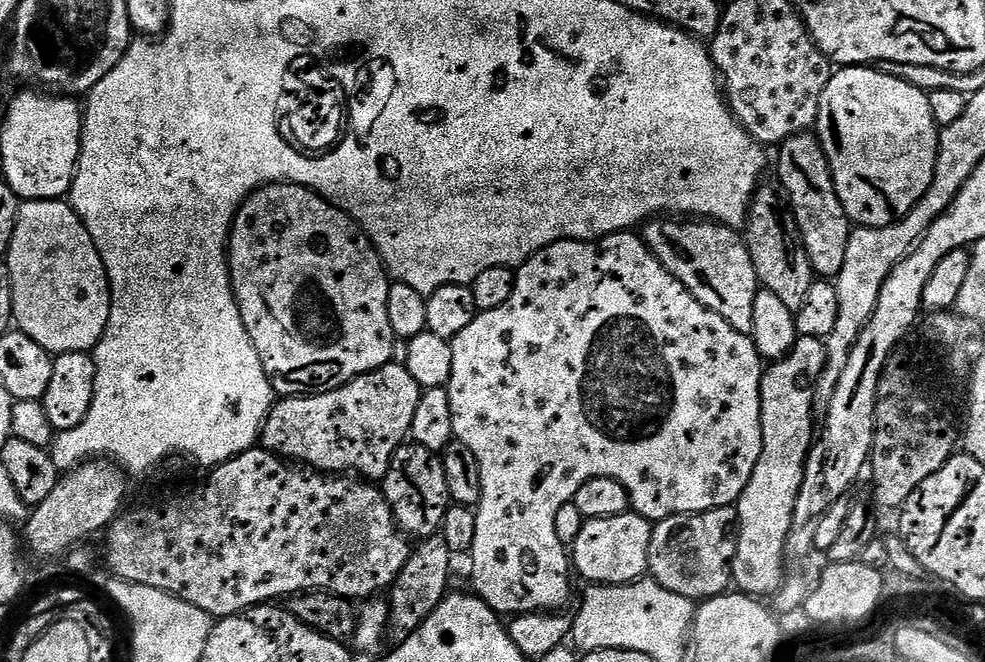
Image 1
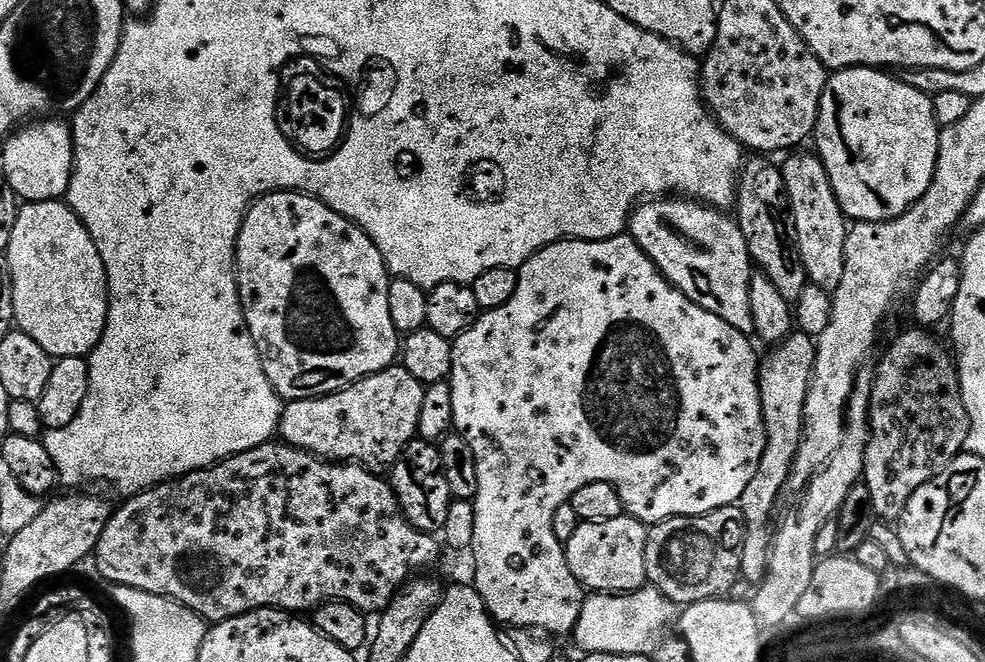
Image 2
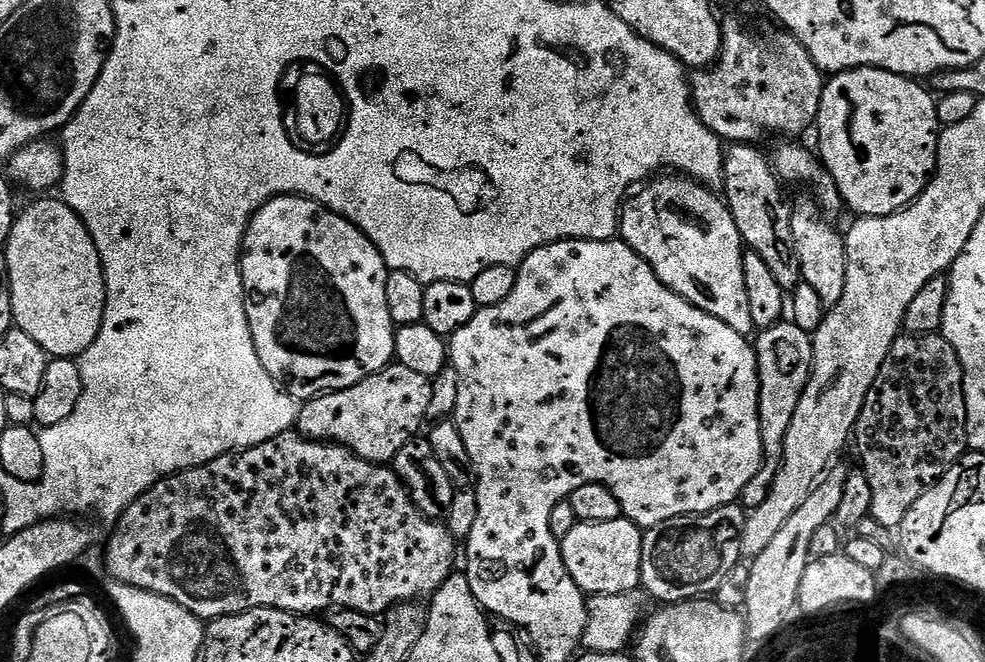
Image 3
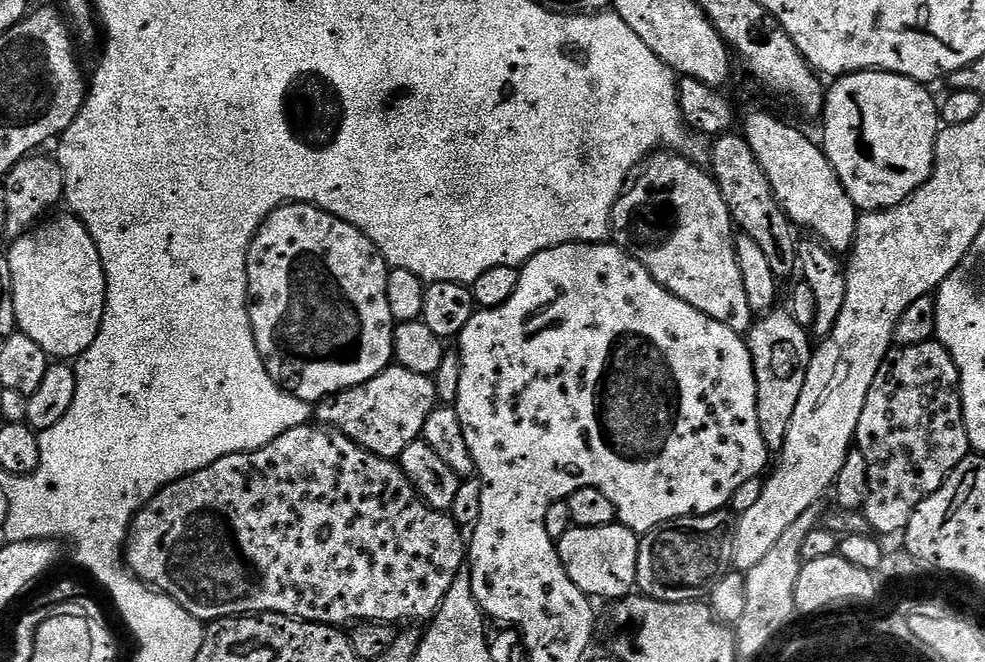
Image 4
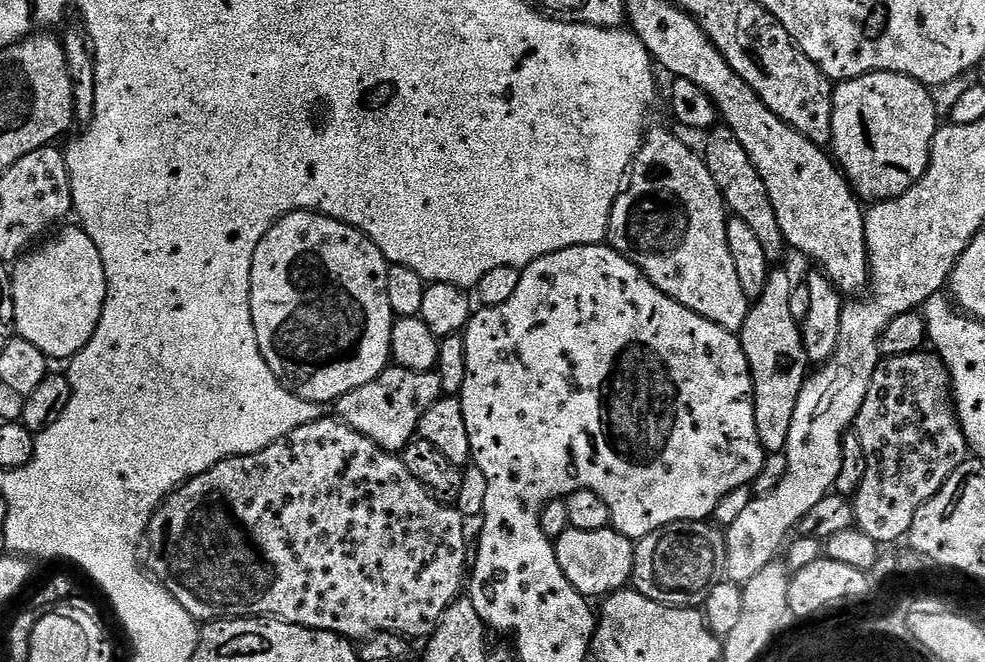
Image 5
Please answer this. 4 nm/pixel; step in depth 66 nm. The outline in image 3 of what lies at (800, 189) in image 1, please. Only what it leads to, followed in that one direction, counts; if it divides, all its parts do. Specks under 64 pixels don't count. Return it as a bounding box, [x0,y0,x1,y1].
[791,195,846,309]

